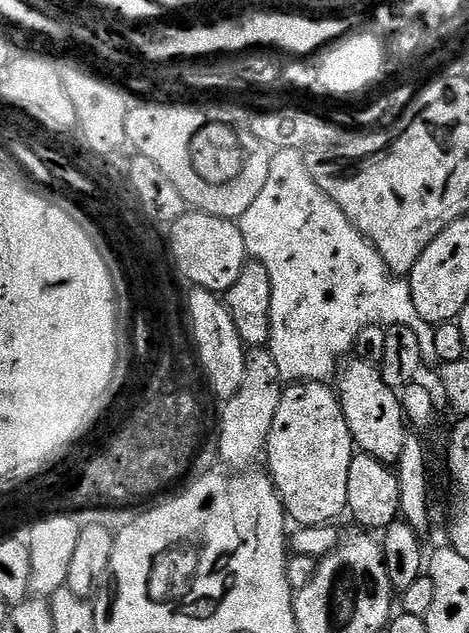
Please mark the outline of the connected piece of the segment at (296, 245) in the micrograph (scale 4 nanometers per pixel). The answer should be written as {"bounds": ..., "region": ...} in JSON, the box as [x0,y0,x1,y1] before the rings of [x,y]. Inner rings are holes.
{"bounds":[239,149,436,381],"region":[[[283,149],[270,155],[267,182],[263,182],[259,198],[251,202],[247,214],[243,214],[239,221],[246,253],[267,266],[267,274],[271,274],[271,338],[267,347],[275,358],[275,366],[279,366],[282,381],[332,381],[367,326],[383,329],[392,324],[411,326],[411,330],[419,334],[419,350],[423,350],[424,363],[436,365],[435,327],[419,318],[408,279],[393,274],[378,254],[377,247],[317,185],[310,165],[305,165],[301,156],[298,149]]]}

